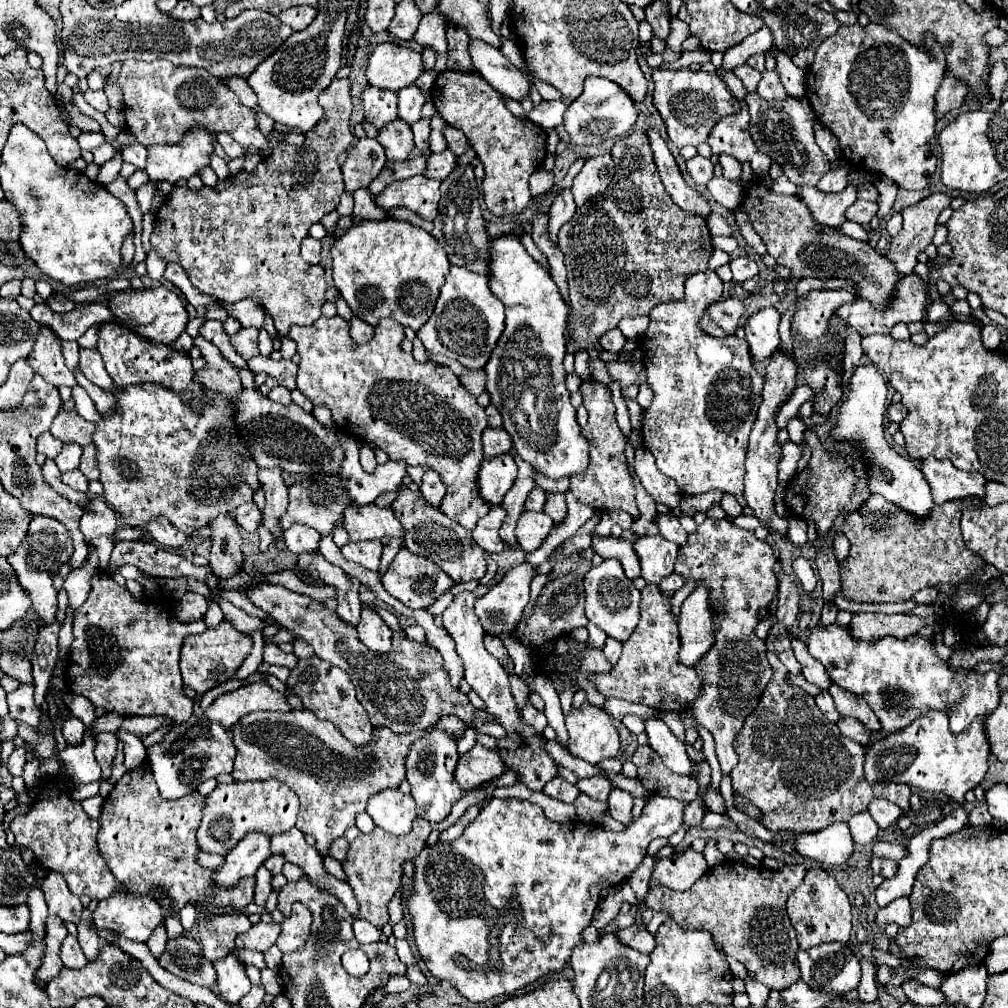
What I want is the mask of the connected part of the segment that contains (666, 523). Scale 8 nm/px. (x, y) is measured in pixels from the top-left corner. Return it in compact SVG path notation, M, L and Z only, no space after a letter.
M658 513L656 519L658 519L658 525L660 525L660 535L662 537L676 541L680 547L684 547L688 543L688 533L680 525L680 517L676 517L674 513L666 513L666 515Z

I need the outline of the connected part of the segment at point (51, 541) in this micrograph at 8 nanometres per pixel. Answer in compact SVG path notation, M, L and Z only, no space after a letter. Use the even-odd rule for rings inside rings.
M34 515L28 527L28 533L20 545L20 549L8 557L10 565L16 569L16 577L20 577L20 583L24 589L28 589L28 595L32 597L32 605L28 611L28 617L40 617L44 623L52 623L56 619L56 589L52 585L52 573L58 573L58 567L70 559L74 551L72 537L68 535L68 529L54 517L46 515Z

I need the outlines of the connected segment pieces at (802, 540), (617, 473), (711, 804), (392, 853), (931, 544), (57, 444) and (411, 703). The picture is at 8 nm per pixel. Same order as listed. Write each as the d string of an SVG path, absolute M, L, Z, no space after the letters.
M790 515L788 518L789 530L788 538L801 547L807 542L807 522L801 517Z
M582 381L580 393L584 397L584 407L588 409L588 415L590 415L588 425L582 429L590 441L590 465L584 477L580 473L570 479L570 491L578 497L580 503L586 503L594 509L610 509L610 511L624 509L634 519L638 519L640 511L634 501L634 485L626 471L626 457L624 457L626 439L616 423L616 407L612 403L612 393L608 385L598 381Z
M712 787L708 789L708 799L706 799L706 803L708 803L708 809L710 809L710 811L714 811L714 813L722 813L722 815L726 815L726 813L728 813L726 803L724 803L724 799L722 799L722 795L716 795Z
M418 817L414 821L414 829L408 835L396 837L396 835L384 833L384 829L376 827L372 833L358 835L350 843L348 855L342 863L342 869L346 873L346 883L354 889L354 895L356 895L358 905L360 905L360 911L358 911L356 919L366 919L378 929L382 929L388 923L388 919L390 919L388 901L394 897L396 889L400 887L402 865L408 859L414 859L422 851L422 847L424 847L430 833L432 833L430 823Z
M870 495L860 509L844 515L844 535L850 541L848 557L838 565L842 579L842 595L848 601L856 603L900 603L912 599L924 587L938 587L942 583L958 585L962 581L970 581L976 577L976 571L986 567L986 561L970 551L964 545L960 535L960 517L964 507L984 507L982 497L964 497L954 499L944 505L936 505L926 517L914 517L904 509L888 509L876 511L876 503L872 501L876 495Z
M48 431L38 437L38 453L44 453L48 459L56 459L62 451L62 441L56 441Z
M270 583L250 587L246 591L246 597L290 633L304 639L320 659L340 667L352 677L358 701L368 711L374 727L388 727L394 733L410 733L436 725L442 715L458 715L468 725L472 725L474 721L492 723L492 715L474 709L468 701L468 695L450 685L450 677L442 667L444 659L434 647L410 641L406 635L394 633L392 653L388 653L388 657L380 657L380 653L368 651L360 643L358 633L354 629L348 629L348 625L342 625L336 613L328 611L324 603L294 593L282 585Z

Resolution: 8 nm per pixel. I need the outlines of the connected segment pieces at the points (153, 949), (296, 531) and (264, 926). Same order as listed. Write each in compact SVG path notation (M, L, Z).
M160 923L160 925L154 929L154 933L150 935L150 939L146 941L150 953L152 953L156 959L160 959L160 955L164 953L164 949L166 949L166 941L168 941L166 927L164 927L164 923Z
M292 525L290 529L284 531L284 539L286 539L286 547L300 555L300 553L312 553L318 549L318 541L320 541L320 533L316 533L312 527L308 525Z
M256 923L250 927L250 931L242 933L236 937L236 947L246 947L246 949L258 949L258 951L268 951L280 935L280 923Z

